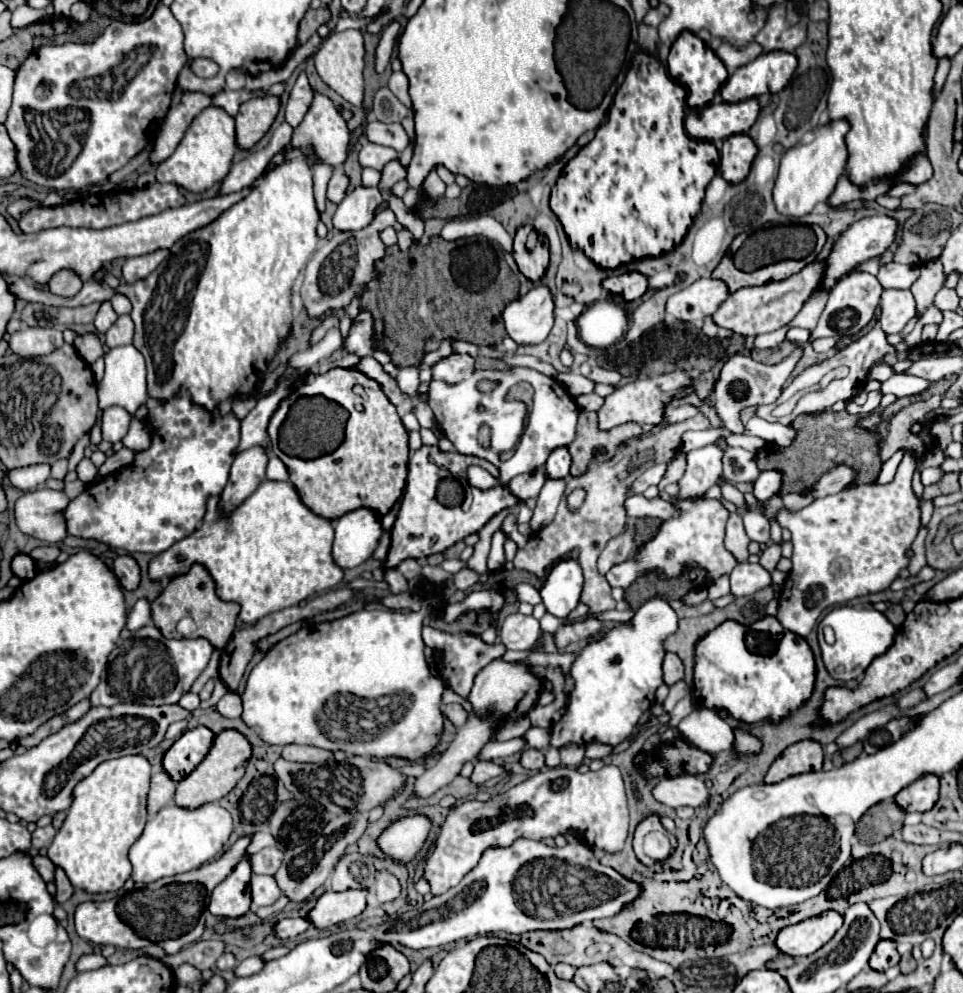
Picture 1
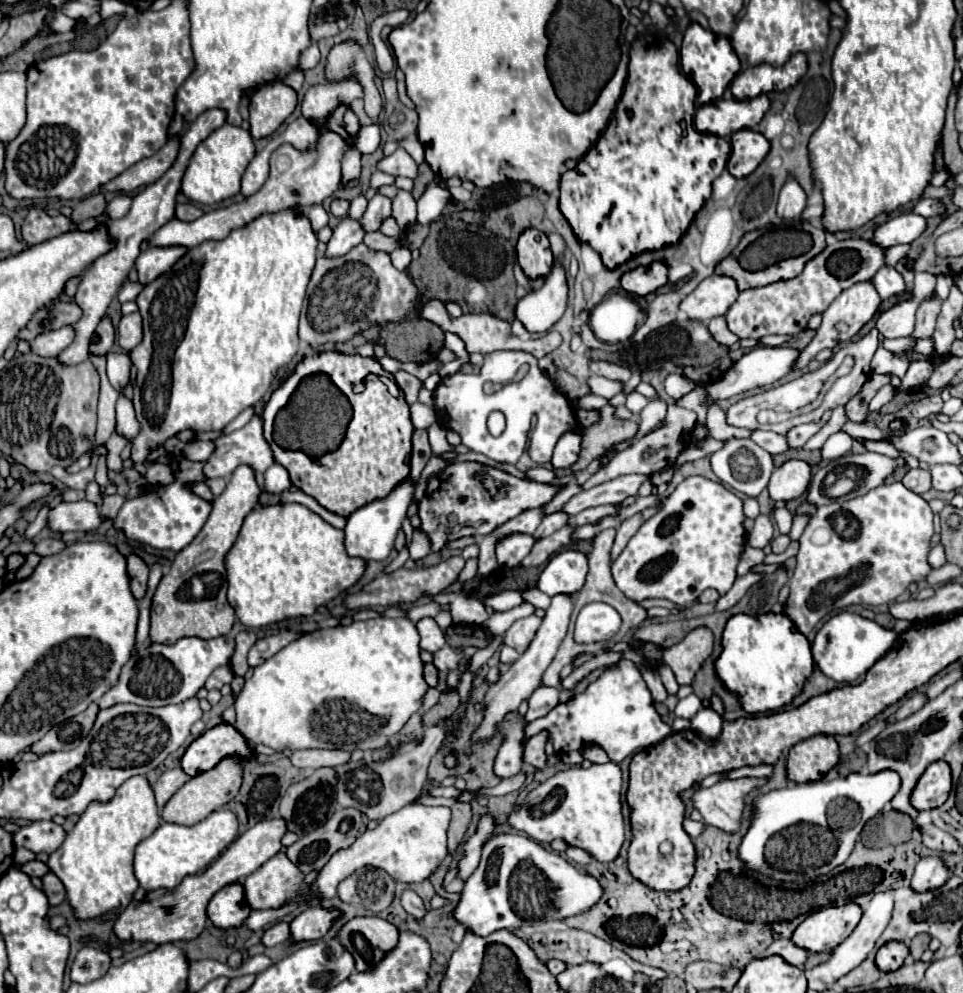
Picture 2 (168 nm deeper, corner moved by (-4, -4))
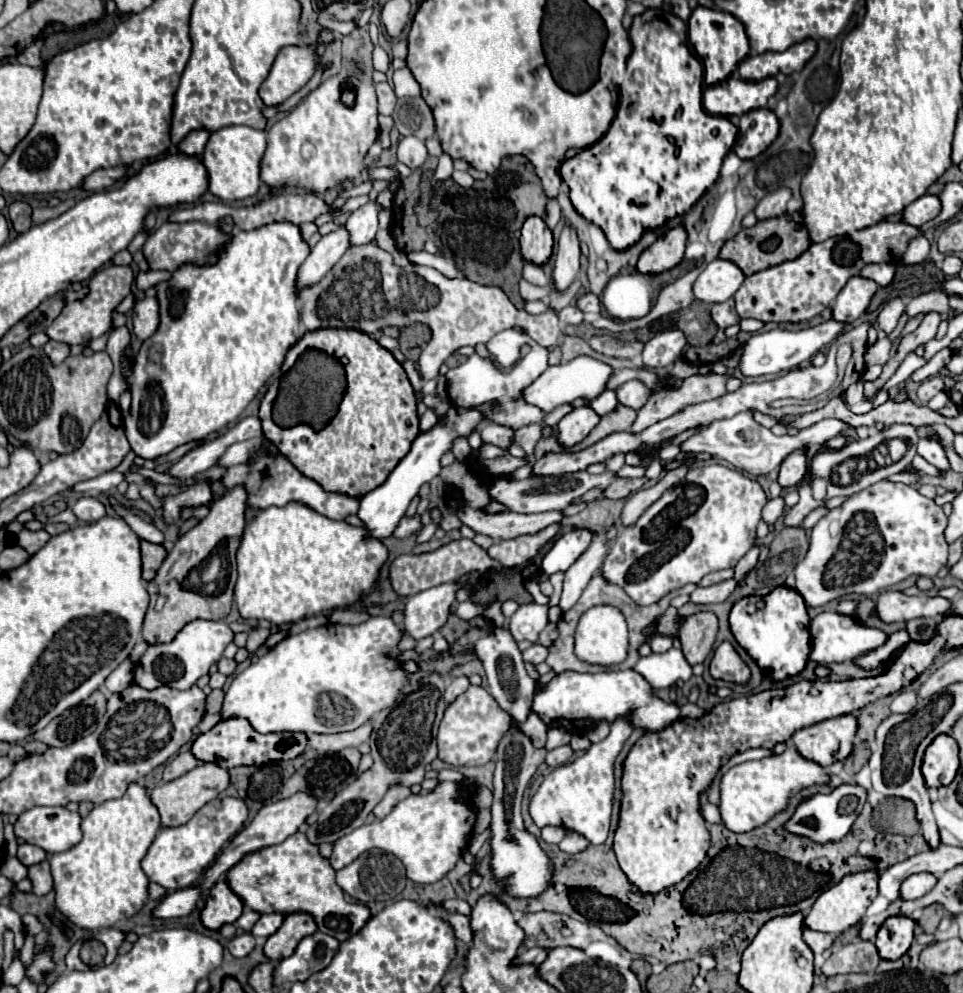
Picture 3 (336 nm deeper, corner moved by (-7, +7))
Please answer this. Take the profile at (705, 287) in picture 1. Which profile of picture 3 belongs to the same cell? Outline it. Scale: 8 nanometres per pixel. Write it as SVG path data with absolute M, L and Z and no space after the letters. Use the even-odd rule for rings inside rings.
M716 258L694 282L694 296L706 304L726 302L744 282L742 270L730 262Z

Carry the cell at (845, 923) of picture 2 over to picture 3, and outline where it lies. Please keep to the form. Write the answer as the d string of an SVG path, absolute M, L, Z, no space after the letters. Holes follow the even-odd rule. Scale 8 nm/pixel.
M864 870L864 872L854 872L854 874L846 874L838 884L830 886L824 894L820 894L810 910L810 914L804 918L804 924L812 930L818 932L828 932L828 934L842 934L846 928L854 926L860 922L860 918L864 916L866 908L870 906L872 898L876 898L878 894L878 870Z

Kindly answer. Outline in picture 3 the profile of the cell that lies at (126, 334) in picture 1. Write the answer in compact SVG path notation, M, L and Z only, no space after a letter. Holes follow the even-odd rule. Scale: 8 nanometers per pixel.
M142 298L132 308L132 324L134 334L140 340L150 338L158 326L160 326L160 314L158 314L158 300L156 298Z

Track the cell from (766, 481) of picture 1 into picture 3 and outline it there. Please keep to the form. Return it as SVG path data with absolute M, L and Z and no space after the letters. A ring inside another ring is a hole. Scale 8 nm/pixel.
M796 450L792 454L788 454L780 466L780 476L778 482L780 486L794 486L798 482L802 482L806 478L806 470L808 470L808 460L804 456L804 452Z

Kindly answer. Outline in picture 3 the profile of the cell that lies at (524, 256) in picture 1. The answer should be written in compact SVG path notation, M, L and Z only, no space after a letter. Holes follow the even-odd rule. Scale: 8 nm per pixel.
M540 216L526 218L520 236L521 254L532 264L546 264L552 256L552 232Z

